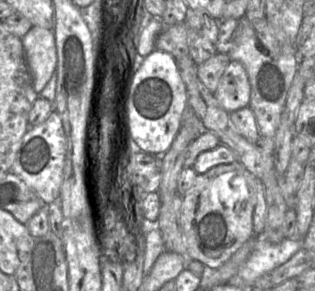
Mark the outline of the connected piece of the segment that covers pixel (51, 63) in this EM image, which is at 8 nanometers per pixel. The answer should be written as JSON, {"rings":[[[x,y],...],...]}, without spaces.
{"rings":[[[33,26],[22,38],[23,50],[33,88],[39,94],[57,68],[57,50],[53,29]]]}

